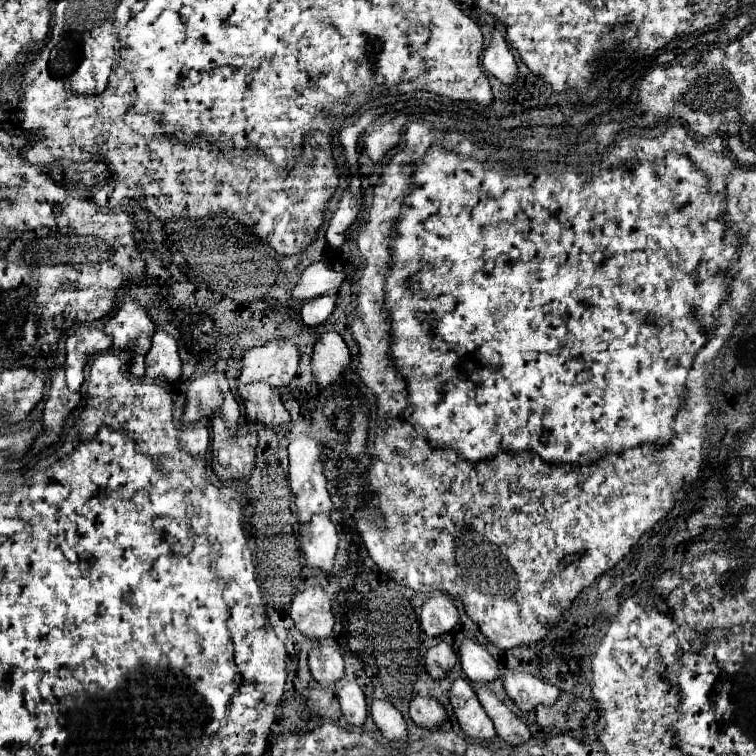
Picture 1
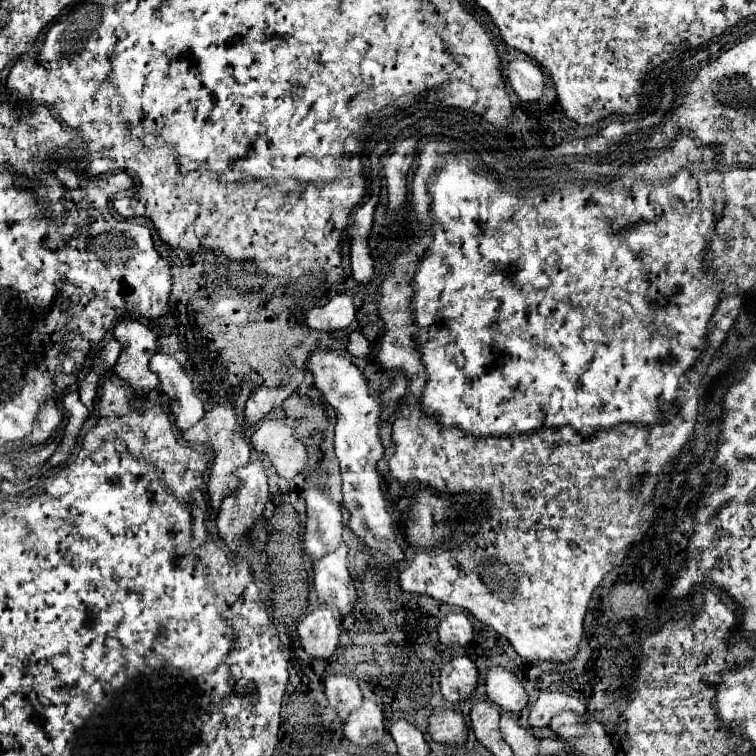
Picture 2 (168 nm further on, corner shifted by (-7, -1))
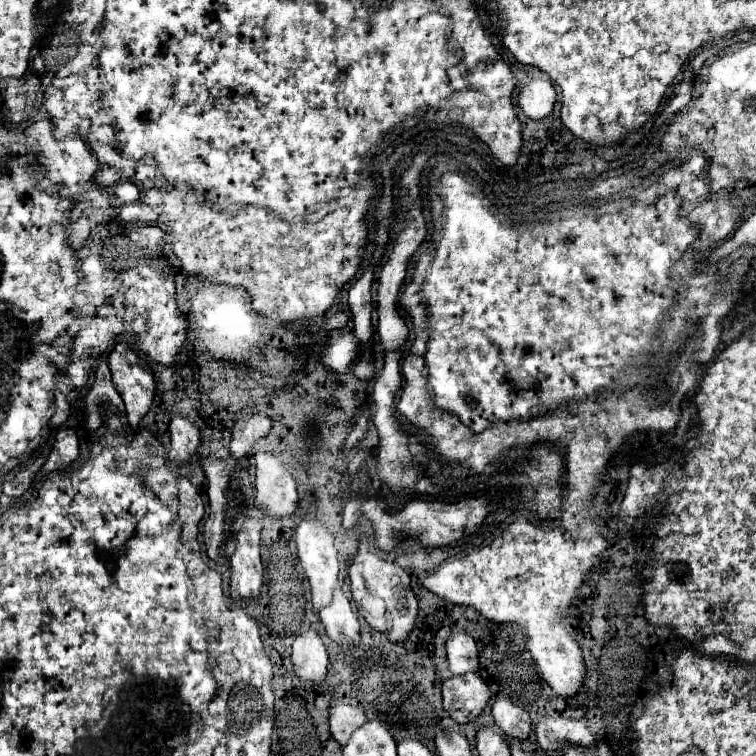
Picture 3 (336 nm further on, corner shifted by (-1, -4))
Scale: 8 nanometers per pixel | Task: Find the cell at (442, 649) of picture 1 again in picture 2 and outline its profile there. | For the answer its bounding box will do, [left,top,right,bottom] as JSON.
[440,657,478,703]

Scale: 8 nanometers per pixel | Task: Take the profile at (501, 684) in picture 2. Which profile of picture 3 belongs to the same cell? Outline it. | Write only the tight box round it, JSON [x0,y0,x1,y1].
[492,696,532,738]

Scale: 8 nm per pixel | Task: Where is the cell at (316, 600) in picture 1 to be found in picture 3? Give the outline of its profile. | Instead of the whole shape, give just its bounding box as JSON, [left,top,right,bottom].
[292,628,328,684]

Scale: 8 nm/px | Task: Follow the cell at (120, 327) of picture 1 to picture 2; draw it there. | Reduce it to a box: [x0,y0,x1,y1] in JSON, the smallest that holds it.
[114,319,158,397]

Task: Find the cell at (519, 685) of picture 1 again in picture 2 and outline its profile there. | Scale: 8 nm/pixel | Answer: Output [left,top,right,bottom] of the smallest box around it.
[530,693,586,729]

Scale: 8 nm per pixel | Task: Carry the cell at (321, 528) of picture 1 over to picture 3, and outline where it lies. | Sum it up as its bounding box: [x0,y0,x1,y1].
[318,588,360,644]

